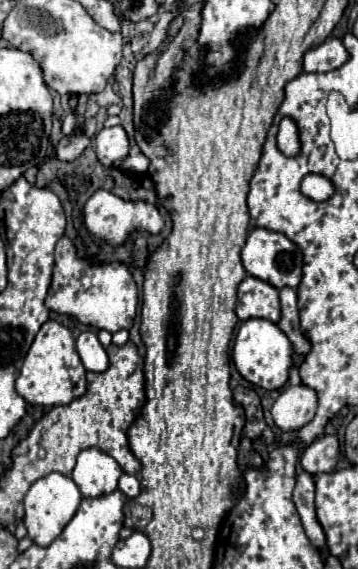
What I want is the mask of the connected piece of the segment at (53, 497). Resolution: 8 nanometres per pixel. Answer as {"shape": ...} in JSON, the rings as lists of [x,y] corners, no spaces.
{"shape":[[[49,473],[39,481],[35,481],[25,495],[25,527],[29,531],[31,541],[39,547],[51,545],[75,515],[75,511],[79,509],[79,503],[81,503],[81,491],[71,477]]]}

